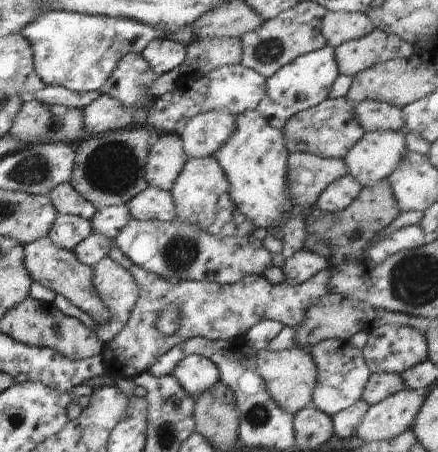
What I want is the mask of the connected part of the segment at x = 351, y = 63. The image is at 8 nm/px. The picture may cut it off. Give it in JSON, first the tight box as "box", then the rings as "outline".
{"box":[334,29,418,77],"outline":[[[374,29],[369,35],[342,43],[334,50],[339,73],[351,77],[389,60],[407,59],[418,52],[418,47],[395,34]]]}

